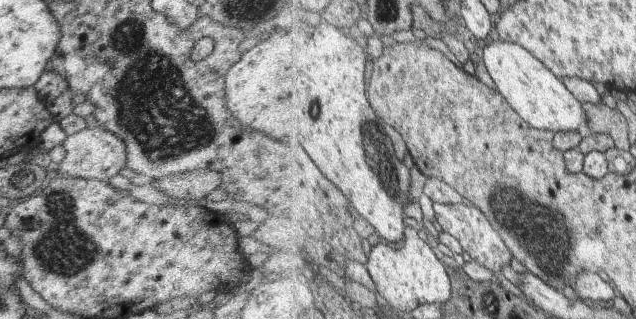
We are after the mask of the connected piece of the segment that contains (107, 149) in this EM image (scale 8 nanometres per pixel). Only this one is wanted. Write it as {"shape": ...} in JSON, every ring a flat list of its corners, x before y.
{"shape":[[101,125,94,128,85,127,75,134,67,135,61,144,65,156,55,167,63,177,106,182,125,167,126,148,123,140]]}

